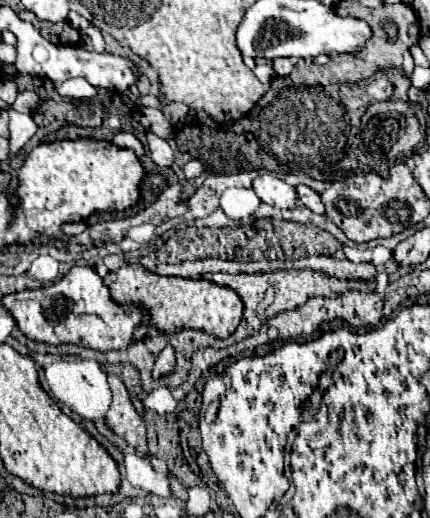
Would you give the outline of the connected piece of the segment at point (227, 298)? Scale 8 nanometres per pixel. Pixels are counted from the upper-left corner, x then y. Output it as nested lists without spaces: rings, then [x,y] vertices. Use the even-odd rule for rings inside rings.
[[[125,265],[115,273],[115,281],[109,285],[111,299],[119,305],[137,305],[149,317],[149,325],[161,333],[175,333],[179,329],[199,329],[219,339],[227,339],[239,325],[243,315],[243,303],[233,289],[219,287],[203,279],[161,277],[149,273],[141,265]]]

